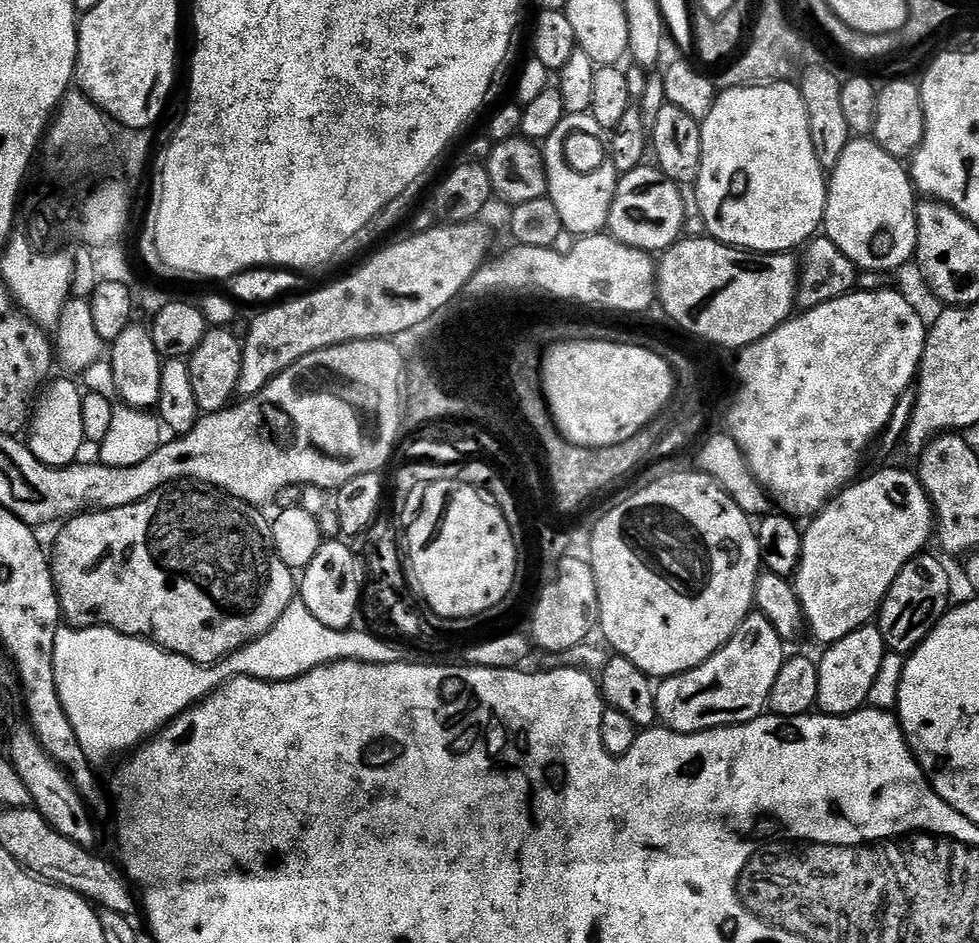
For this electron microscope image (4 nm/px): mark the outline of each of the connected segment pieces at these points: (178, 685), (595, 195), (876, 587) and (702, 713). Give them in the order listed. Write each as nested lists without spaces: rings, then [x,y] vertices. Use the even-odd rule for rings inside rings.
[[[295,599],[290,602],[290,606],[286,606],[286,610],[282,614],[282,618],[278,618],[278,622],[270,630],[266,630],[266,634],[262,634],[254,642],[250,642],[244,648],[238,649],[236,652],[230,653],[229,656],[219,660],[217,664],[211,666],[206,664],[195,664],[190,658],[180,656],[177,652],[167,652],[165,648],[159,648],[158,645],[152,643],[151,639],[141,638],[138,636],[127,636],[113,628],[74,628],[71,626],[61,626],[57,630],[57,637],[54,638],[54,677],[57,683],[58,696],[61,698],[61,704],[65,708],[66,714],[69,716],[70,722],[73,723],[74,733],[78,736],[78,742],[84,747],[84,752],[93,761],[104,760],[107,756],[112,756],[115,752],[122,752],[135,749],[144,743],[145,740],[156,735],[164,725],[169,724],[175,716],[180,716],[188,708],[193,708],[195,704],[199,704],[201,700],[205,700],[208,695],[216,688],[221,688],[227,680],[233,680],[235,676],[253,676],[259,680],[296,680],[302,674],[306,674],[310,670],[314,670],[323,664],[333,664],[339,660],[357,660],[358,662],[366,662],[367,664],[407,664],[413,659],[412,652],[408,648],[400,648],[399,643],[391,640],[382,640],[379,636],[371,631],[356,632],[357,630],[334,630],[330,626],[326,626],[322,622],[318,622],[318,618],[314,618],[314,614],[310,614],[310,610],[306,607],[306,602]]]
[[[591,114],[565,115],[558,130],[554,130],[554,134],[543,141],[542,155],[548,174],[547,198],[552,200],[558,210],[563,231],[568,234],[573,232],[576,238],[603,233],[608,228],[608,215],[612,213],[618,183],[609,129],[598,126]],[[580,151],[584,151],[596,165],[572,164],[576,160],[576,152]]]
[[[884,468],[881,472],[876,472],[873,476],[868,476],[865,480],[857,479],[855,482],[843,489],[835,498],[828,501],[815,516],[811,517],[810,525],[804,530],[803,540],[803,558],[800,559],[799,570],[794,577],[794,587],[799,595],[800,605],[804,611],[804,618],[807,627],[812,630],[813,634],[821,640],[821,645],[827,646],[833,644],[836,640],[846,638],[846,634],[850,634],[854,630],[864,627],[879,613],[881,604],[884,603],[886,594],[890,590],[890,586],[894,582],[894,578],[898,578],[898,574],[906,565],[921,555],[925,551],[924,548],[928,544],[928,539],[934,536],[934,509],[931,500],[928,499],[928,491],[920,484],[919,475],[915,471],[907,472],[904,468]]]
[[[758,610],[748,613],[735,634],[706,662],[694,670],[677,676],[665,676],[656,684],[656,715],[659,723],[673,732],[705,732],[711,728],[729,728],[732,724],[745,724],[765,715],[770,690],[774,690],[774,678],[782,670],[786,659],[786,643],[770,622]]]

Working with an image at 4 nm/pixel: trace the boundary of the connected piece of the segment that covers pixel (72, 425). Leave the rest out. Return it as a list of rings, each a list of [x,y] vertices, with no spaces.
[[[62,376],[56,381],[49,381],[41,391],[33,417],[28,428],[28,445],[31,452],[44,465],[51,468],[64,468],[79,459],[79,452],[85,445],[84,431],[82,430],[83,391],[73,379]]]

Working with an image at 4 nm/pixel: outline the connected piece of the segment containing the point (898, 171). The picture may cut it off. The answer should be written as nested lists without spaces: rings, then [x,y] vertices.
[[[852,138],[827,177],[823,235],[865,272],[895,273],[916,255],[918,192],[909,169],[872,138]]]

